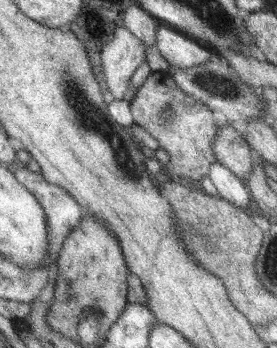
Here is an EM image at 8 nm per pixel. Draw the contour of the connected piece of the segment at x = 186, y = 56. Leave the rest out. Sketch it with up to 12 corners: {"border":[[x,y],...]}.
{"border":[[162,25],[155,48],[171,67],[189,68],[219,56]]}

